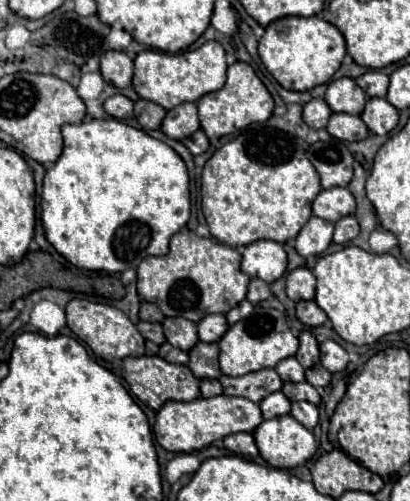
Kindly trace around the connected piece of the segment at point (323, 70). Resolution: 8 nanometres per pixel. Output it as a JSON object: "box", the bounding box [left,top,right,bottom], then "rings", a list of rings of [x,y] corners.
{"box":[258,17,346,91],"rings":[[[282,17],[266,27],[260,39],[258,53],[272,77],[290,91],[308,91],[324,85],[340,69],[346,55],[346,41],[342,33],[320,17]]]}

